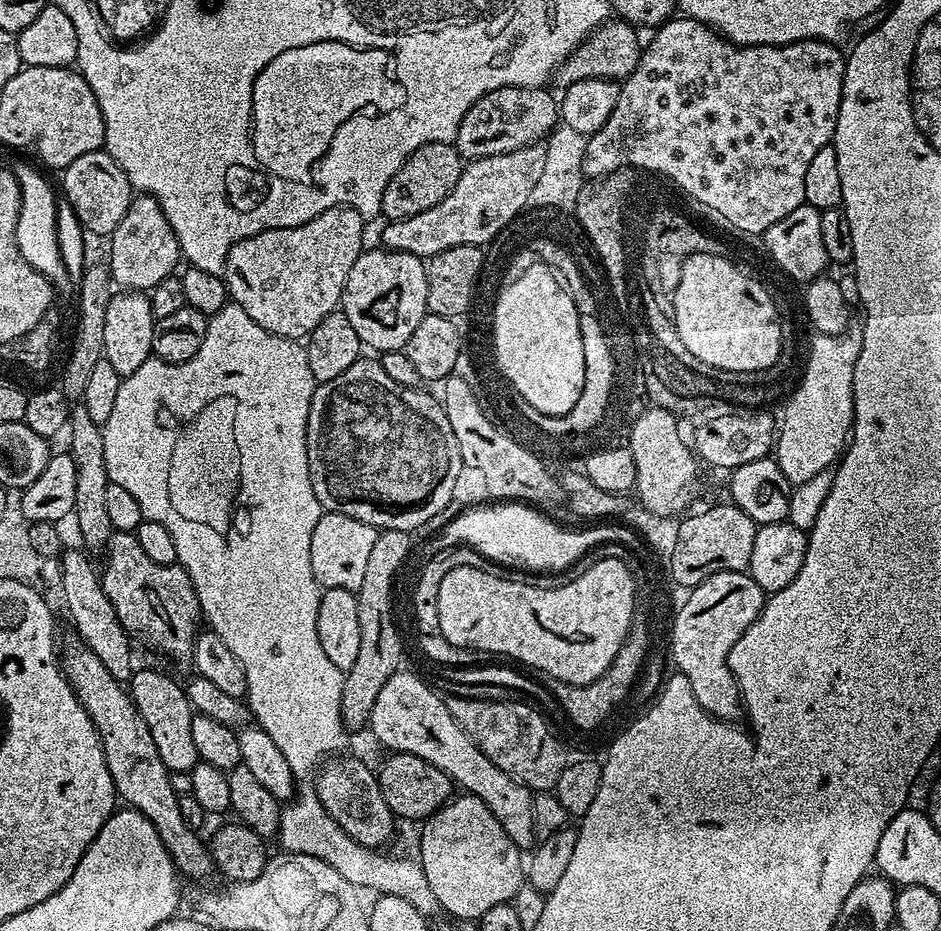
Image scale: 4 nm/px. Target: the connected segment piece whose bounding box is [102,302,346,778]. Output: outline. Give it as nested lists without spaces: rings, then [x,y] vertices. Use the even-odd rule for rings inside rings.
[[[230,302],[225,308],[218,310],[218,314],[210,317],[206,338],[194,358],[181,364],[167,364],[149,358],[142,362],[142,366],[138,366],[138,370],[134,370],[134,374],[123,377],[118,386],[114,411],[102,426],[109,481],[123,486],[138,501],[145,520],[158,522],[161,526],[166,526],[166,530],[170,530],[174,538],[176,563],[186,570],[186,574],[190,574],[190,582],[198,594],[200,611],[207,627],[218,633],[222,642],[230,646],[230,650],[234,650],[234,658],[238,658],[246,670],[246,703],[252,710],[255,723],[264,728],[270,738],[274,738],[274,746],[282,750],[286,762],[290,762],[290,770],[298,778],[308,775],[311,777],[325,757],[339,753],[346,735],[344,721],[340,719],[345,673],[338,666],[334,666],[330,658],[326,658],[322,642],[318,642],[318,602],[322,589],[310,566],[310,534],[314,534],[314,526],[318,526],[322,511],[314,494],[314,486],[310,486],[306,454],[306,422],[317,383],[314,374],[310,374],[308,349],[301,341],[270,334],[270,330],[262,330],[262,326],[258,326],[258,322],[254,322],[254,318],[250,318],[250,314],[242,310],[242,306]]]

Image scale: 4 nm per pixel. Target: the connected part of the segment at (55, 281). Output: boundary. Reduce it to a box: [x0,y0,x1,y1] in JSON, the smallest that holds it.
[11,162,74,292]

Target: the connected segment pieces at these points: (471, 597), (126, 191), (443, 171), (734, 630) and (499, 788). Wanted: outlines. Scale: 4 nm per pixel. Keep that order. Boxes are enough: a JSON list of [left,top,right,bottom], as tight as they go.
[[438,554,637,684],[62,150,134,237],[381,142,465,221],[672,572,766,721],[368,673,538,850]]

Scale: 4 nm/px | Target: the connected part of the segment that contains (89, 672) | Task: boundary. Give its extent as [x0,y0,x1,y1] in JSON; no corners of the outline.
[58,635,214,880]

